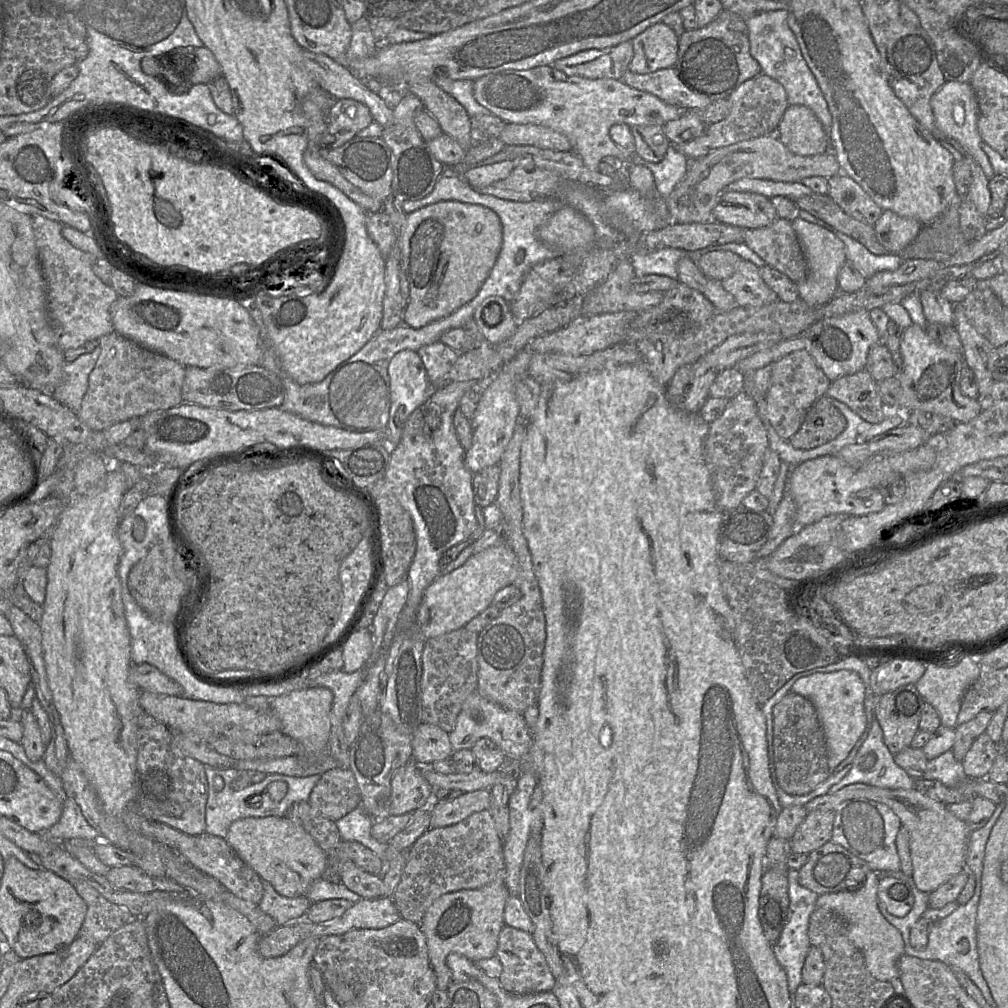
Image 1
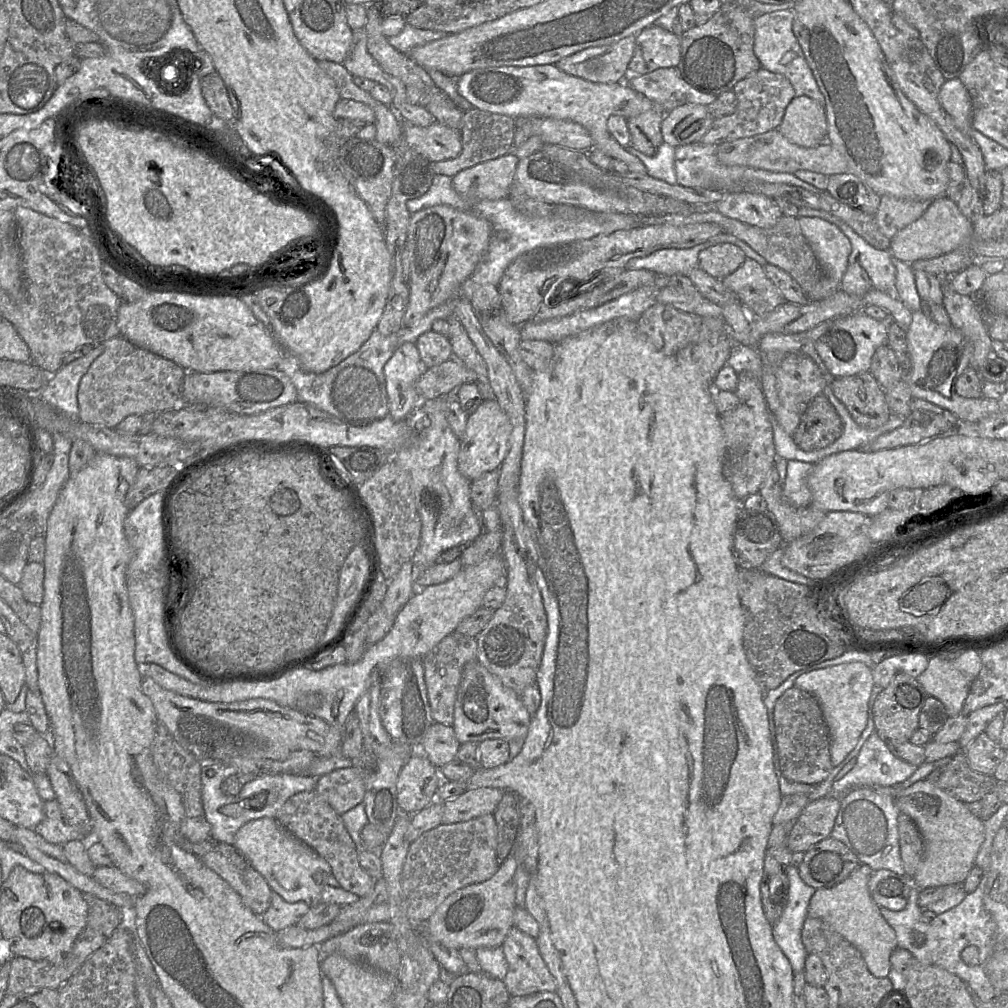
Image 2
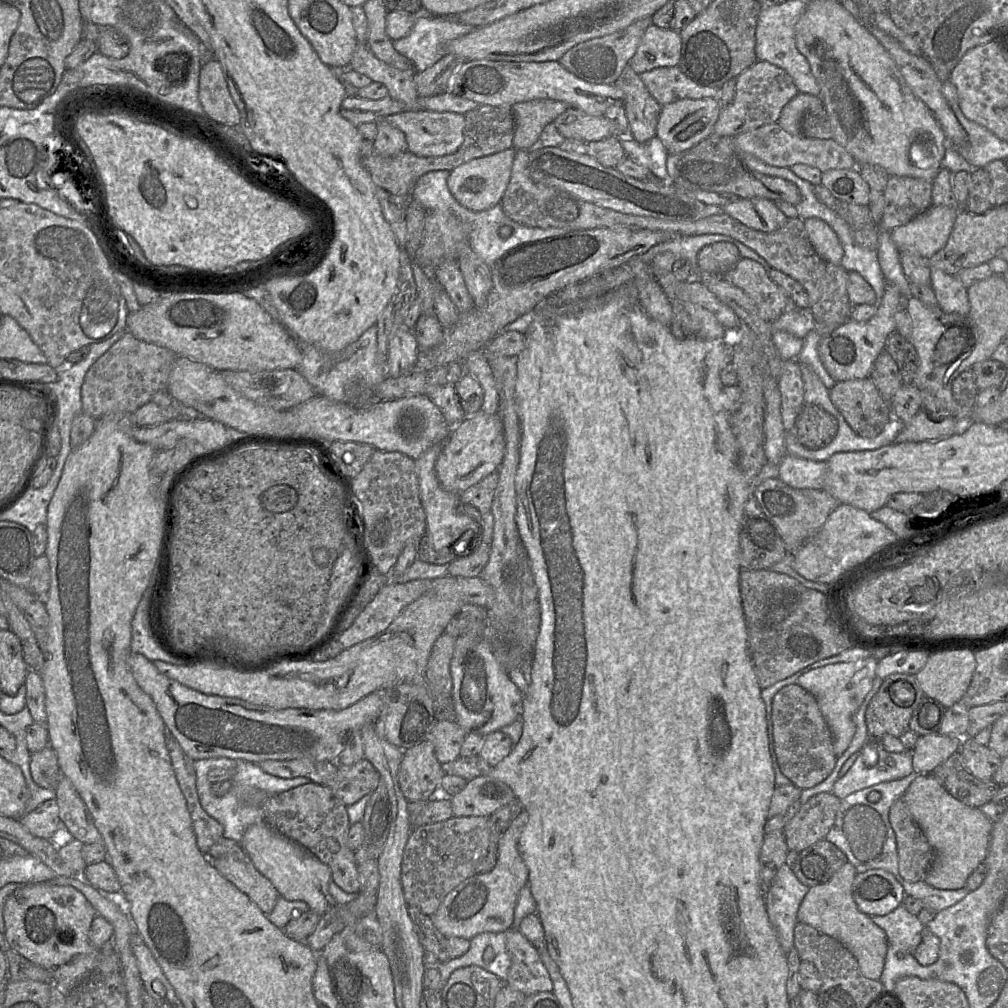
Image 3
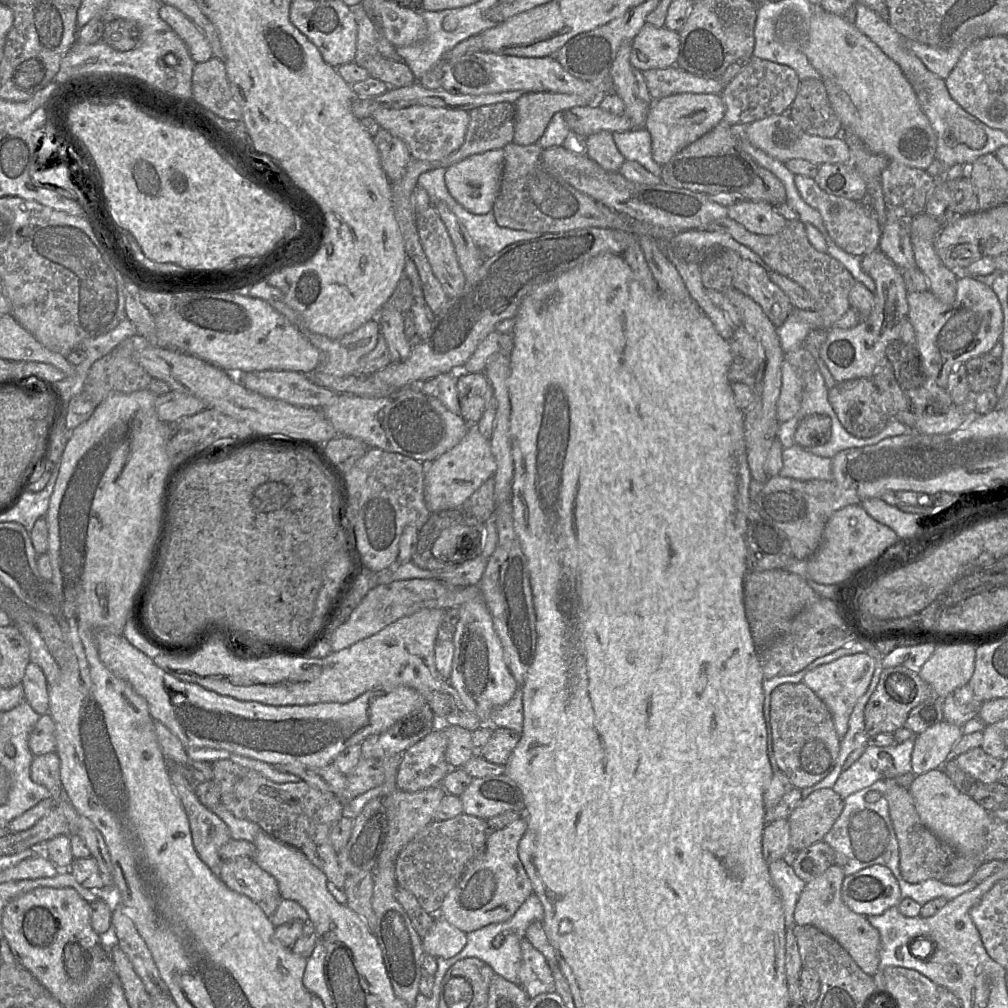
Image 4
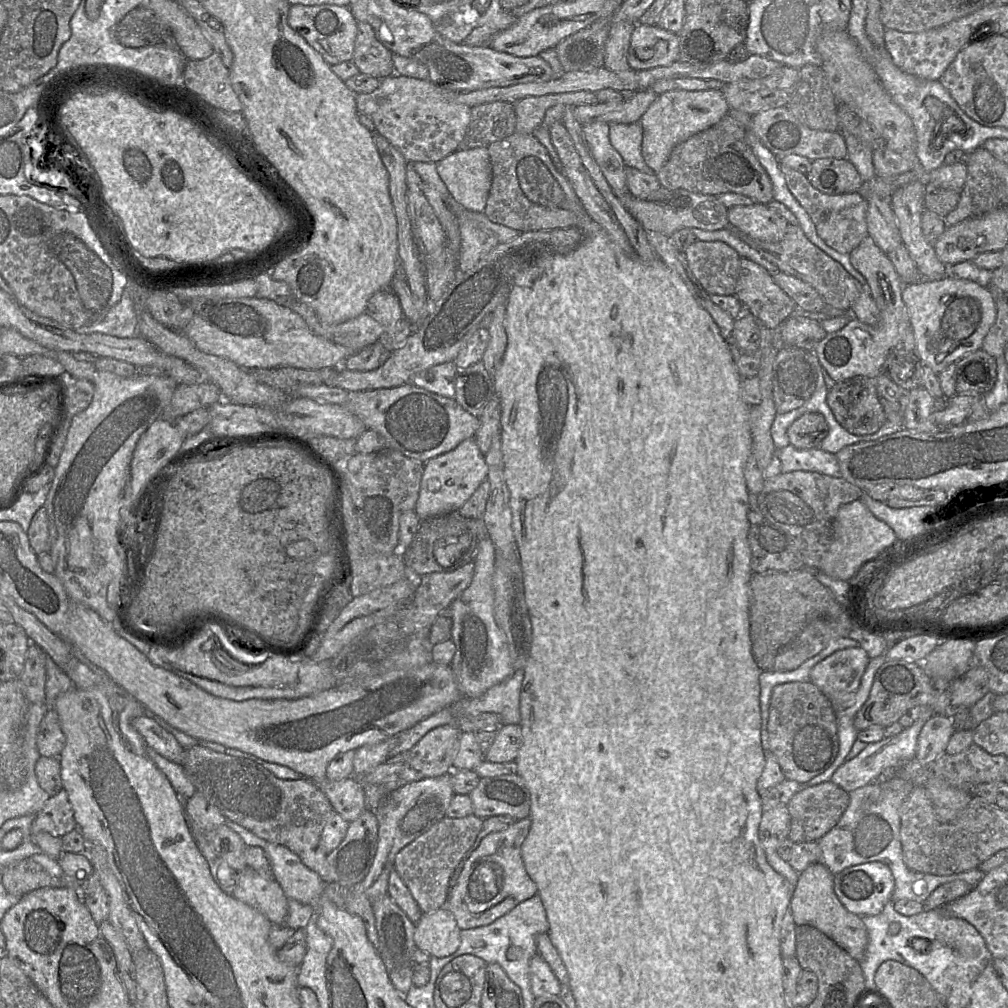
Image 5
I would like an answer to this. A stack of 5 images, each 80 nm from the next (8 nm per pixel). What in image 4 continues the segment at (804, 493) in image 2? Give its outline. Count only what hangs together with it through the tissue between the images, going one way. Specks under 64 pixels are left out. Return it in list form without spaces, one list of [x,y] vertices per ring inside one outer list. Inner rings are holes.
[[[796,443],[783,450],[782,458],[781,476],[801,481],[833,481],[832,458],[817,456]]]

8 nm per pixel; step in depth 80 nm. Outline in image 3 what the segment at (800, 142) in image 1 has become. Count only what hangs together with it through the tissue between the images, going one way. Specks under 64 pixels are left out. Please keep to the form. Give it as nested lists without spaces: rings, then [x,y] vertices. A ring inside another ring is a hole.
[[[798,93],[781,111],[780,127],[792,135],[802,134],[802,121],[807,113],[823,114],[824,105],[820,97]]]

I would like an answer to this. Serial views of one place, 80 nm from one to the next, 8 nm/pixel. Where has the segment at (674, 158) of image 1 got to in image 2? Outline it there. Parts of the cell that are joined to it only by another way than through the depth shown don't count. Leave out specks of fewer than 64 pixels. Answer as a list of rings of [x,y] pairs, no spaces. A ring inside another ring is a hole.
[[[663,141],[658,147],[656,154],[653,156],[647,156],[641,153],[632,145],[629,145],[627,149],[643,163],[648,175],[669,184],[676,184],[677,178],[674,167],[674,146]]]

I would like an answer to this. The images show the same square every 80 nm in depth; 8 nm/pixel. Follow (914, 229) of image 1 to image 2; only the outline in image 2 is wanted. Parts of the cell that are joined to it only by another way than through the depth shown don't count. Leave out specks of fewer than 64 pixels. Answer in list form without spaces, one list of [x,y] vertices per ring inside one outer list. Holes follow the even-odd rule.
[[[881,196],[874,216],[880,232],[890,240],[898,231],[919,219],[931,202]]]

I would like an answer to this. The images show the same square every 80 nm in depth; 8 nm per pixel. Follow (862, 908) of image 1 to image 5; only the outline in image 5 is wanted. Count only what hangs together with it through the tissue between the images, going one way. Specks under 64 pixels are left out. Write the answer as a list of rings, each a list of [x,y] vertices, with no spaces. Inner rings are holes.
[[[814,863],[799,873],[790,899],[789,908],[796,926],[808,925],[824,933],[853,959],[861,961],[867,946],[867,930],[860,916],[849,912],[838,900],[833,877],[821,863]]]

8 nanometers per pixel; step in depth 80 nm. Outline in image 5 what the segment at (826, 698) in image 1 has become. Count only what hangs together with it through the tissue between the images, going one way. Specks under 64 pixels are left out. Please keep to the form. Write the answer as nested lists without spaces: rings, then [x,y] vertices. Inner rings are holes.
[[[850,647],[834,652],[810,670],[810,682],[828,698],[836,719],[838,711],[854,704],[869,660],[863,648]]]

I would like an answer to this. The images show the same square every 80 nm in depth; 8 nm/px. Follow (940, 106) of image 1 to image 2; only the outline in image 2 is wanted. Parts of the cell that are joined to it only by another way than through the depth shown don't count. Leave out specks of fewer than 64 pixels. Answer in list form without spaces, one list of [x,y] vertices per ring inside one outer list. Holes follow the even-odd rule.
[[[958,78],[946,79],[940,89],[938,99],[957,128],[970,135],[972,101],[963,83]]]

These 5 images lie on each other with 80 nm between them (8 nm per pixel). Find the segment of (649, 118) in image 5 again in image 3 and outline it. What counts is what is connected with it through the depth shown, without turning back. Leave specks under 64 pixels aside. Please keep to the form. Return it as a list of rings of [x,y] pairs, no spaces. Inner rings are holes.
[[[717,98],[680,99],[663,105],[656,127],[658,137],[668,154],[682,153],[710,136],[721,111]]]

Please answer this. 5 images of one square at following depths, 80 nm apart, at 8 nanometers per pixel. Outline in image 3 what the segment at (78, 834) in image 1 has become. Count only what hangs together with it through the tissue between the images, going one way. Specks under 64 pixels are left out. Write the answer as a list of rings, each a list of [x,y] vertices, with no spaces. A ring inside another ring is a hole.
[[[55,799],[47,800],[20,819],[21,824],[37,837],[51,840],[58,830],[66,829],[59,818],[59,808]]]

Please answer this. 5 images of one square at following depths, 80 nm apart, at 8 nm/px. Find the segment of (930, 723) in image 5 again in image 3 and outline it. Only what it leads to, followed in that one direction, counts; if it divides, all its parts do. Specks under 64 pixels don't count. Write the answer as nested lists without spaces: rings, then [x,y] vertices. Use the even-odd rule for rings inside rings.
[[[940,733],[921,735],[912,749],[912,765],[919,774],[933,770],[951,755],[959,752],[965,737],[950,737]]]

